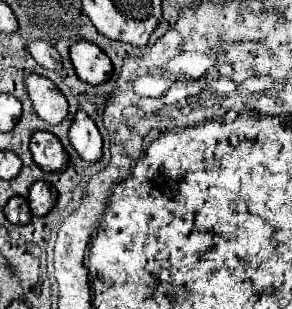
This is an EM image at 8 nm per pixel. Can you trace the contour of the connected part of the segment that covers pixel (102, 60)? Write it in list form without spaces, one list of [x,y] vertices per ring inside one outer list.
[[[78,41],[78,45],[72,45],[70,59],[78,77],[90,85],[100,85],[112,75],[112,63],[108,55],[98,45],[88,41]]]

